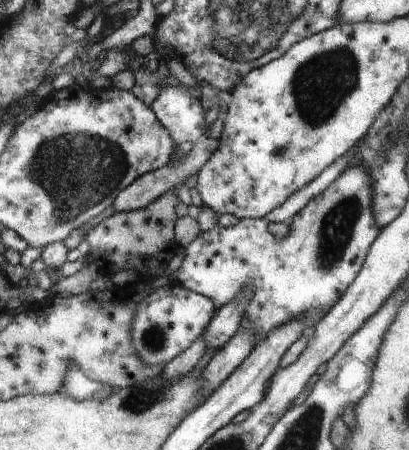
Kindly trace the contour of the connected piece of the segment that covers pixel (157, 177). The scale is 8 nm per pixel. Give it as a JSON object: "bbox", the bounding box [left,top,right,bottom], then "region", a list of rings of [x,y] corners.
{"bbox":[112,135,220,213],"region":[[[203,135],[196,143],[194,143],[194,148],[192,148],[187,155],[179,160],[174,159],[168,165],[136,178],[135,182],[132,182],[127,188],[124,188],[124,191],[119,194],[114,206],[112,206],[113,211],[115,213],[122,213],[125,211],[144,209],[160,198],[161,195],[164,195],[169,191],[174,192],[178,187],[187,183],[189,178],[196,176],[220,146],[220,138],[206,138],[206,136]]]}

